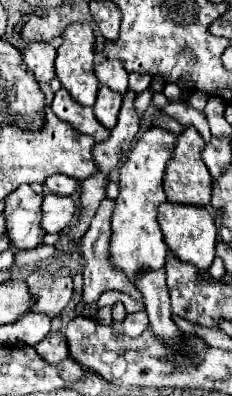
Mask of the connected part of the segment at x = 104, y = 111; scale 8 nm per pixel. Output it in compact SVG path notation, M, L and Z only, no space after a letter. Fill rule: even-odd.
M100 86L98 100L94 104L94 116L98 118L98 122L102 126L106 126L108 130L112 130L116 126L122 102L124 102L122 94L112 92L112 88L108 88L108 86Z

